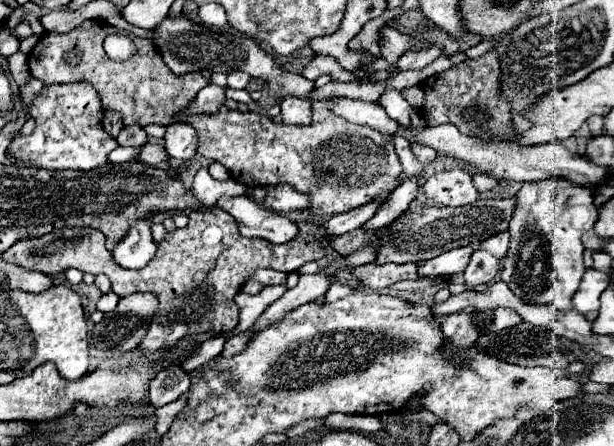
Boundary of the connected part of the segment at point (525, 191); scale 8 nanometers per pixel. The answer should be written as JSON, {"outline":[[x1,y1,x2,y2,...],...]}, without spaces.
{"outline":[[560,178,554,180,544,180,544,182,534,182,534,184,524,184,518,194,516,194,518,206,516,212,510,220,510,250,504,258,504,268,500,272,500,278,510,286,510,290,522,298,526,304,554,304,562,312,572,310,572,296,578,290,578,284,582,280,582,274,586,272,584,268,584,244,582,244,582,234,590,230,596,224,598,210,592,204,592,192,574,182,566,182]]}

